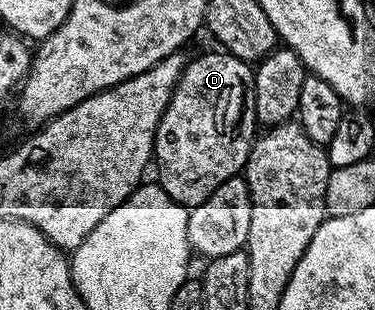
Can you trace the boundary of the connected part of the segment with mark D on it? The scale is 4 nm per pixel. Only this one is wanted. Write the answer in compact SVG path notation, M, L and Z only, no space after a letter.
M221 49L216 50L209 51L198 59L190 58L186 62L173 90L171 101L159 121L153 142L155 167L157 163L156 178L160 187L176 203L181 203L190 209L207 201L207 197L211 197L211 193L215 193L215 189L219 189L223 181L227 181L233 175L242 174L249 150L253 148L255 132L259 127L255 113L254 68L239 57Z

